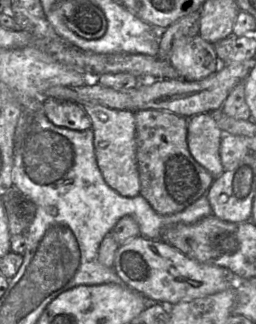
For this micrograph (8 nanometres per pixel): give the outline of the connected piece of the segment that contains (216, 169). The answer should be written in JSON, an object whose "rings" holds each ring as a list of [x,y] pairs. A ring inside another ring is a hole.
{"rings":[[[210,113],[190,117],[187,125],[187,144],[190,154],[214,178],[219,177],[224,172],[220,158],[223,132]]]}

